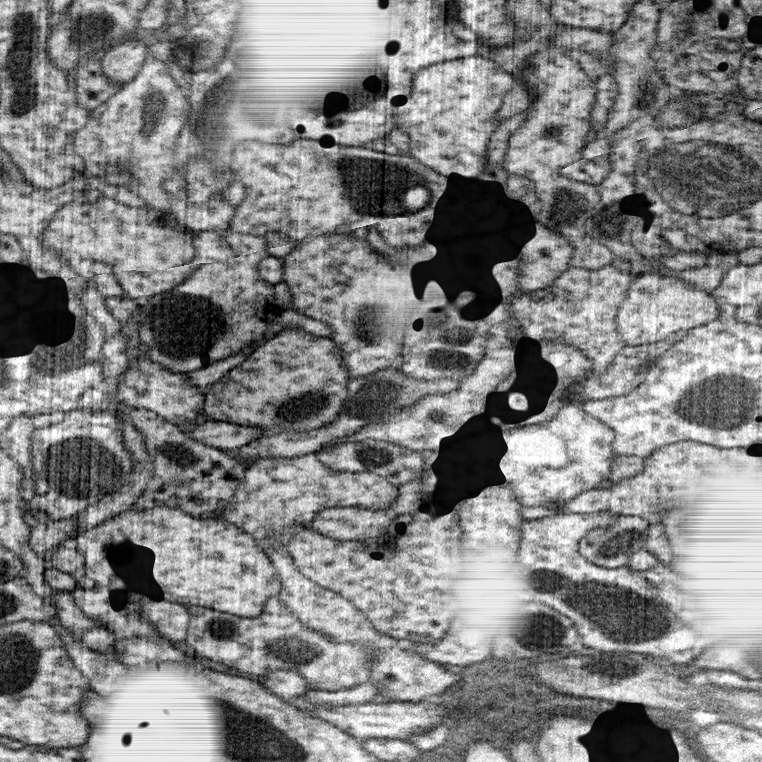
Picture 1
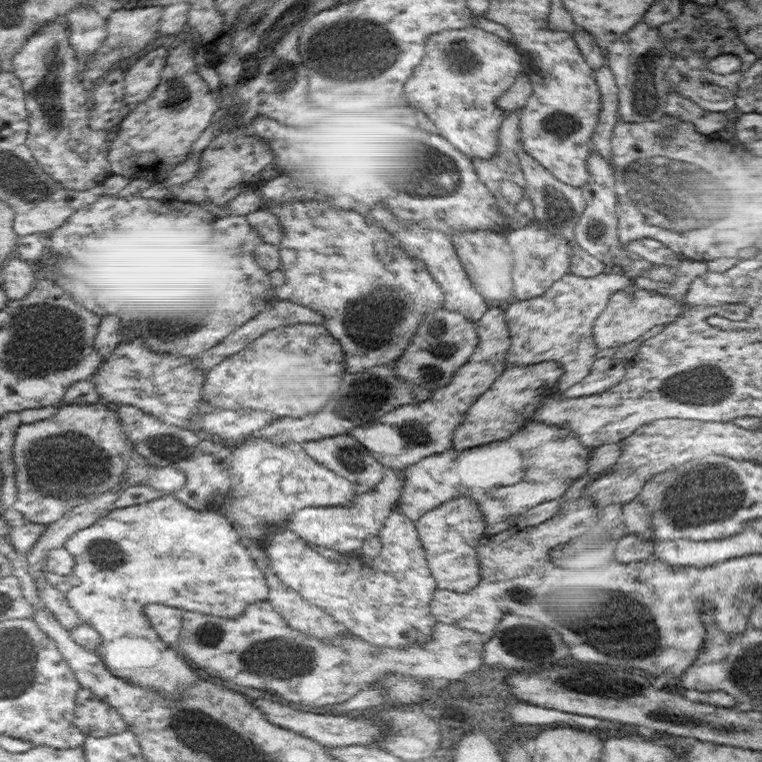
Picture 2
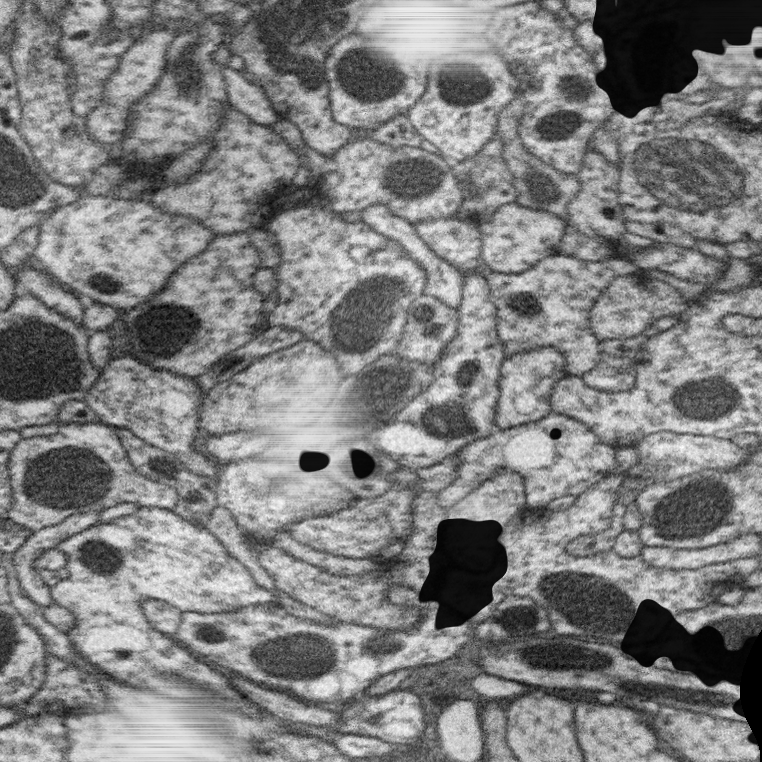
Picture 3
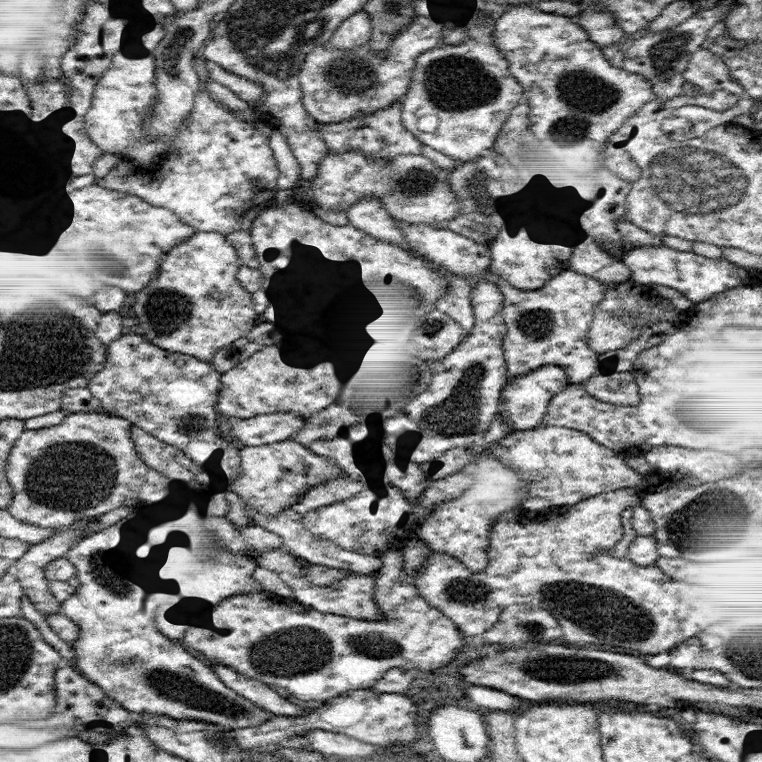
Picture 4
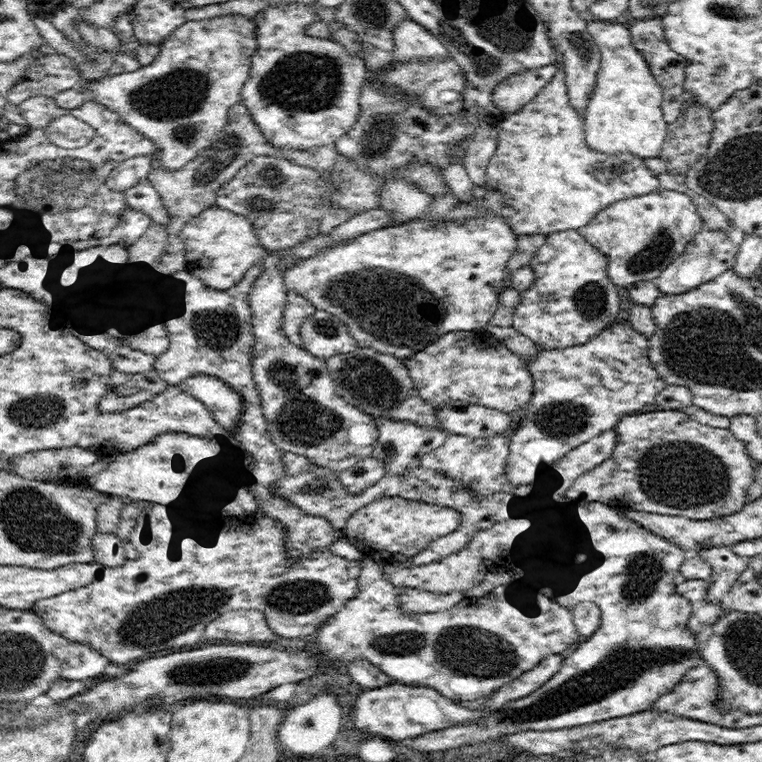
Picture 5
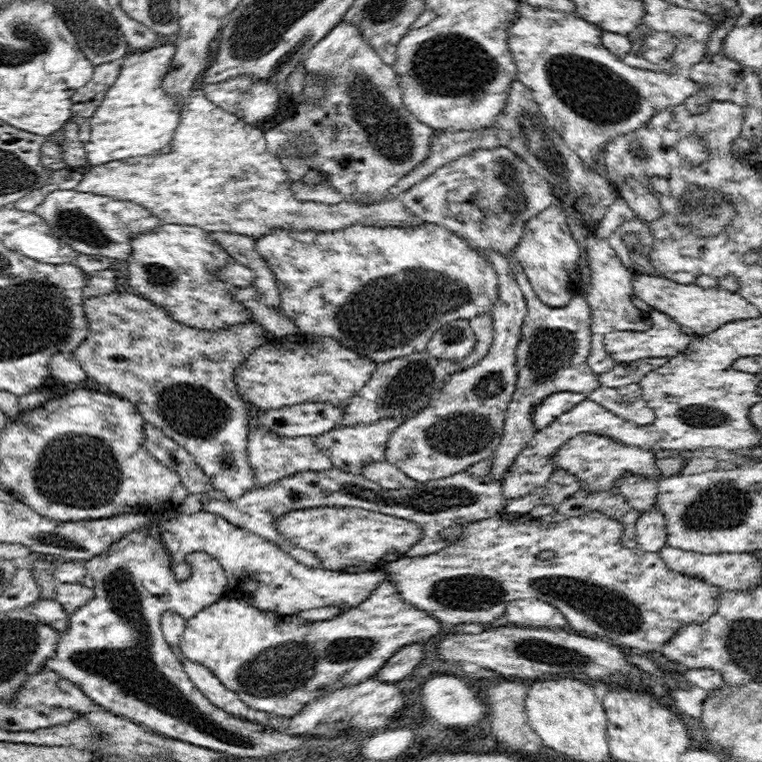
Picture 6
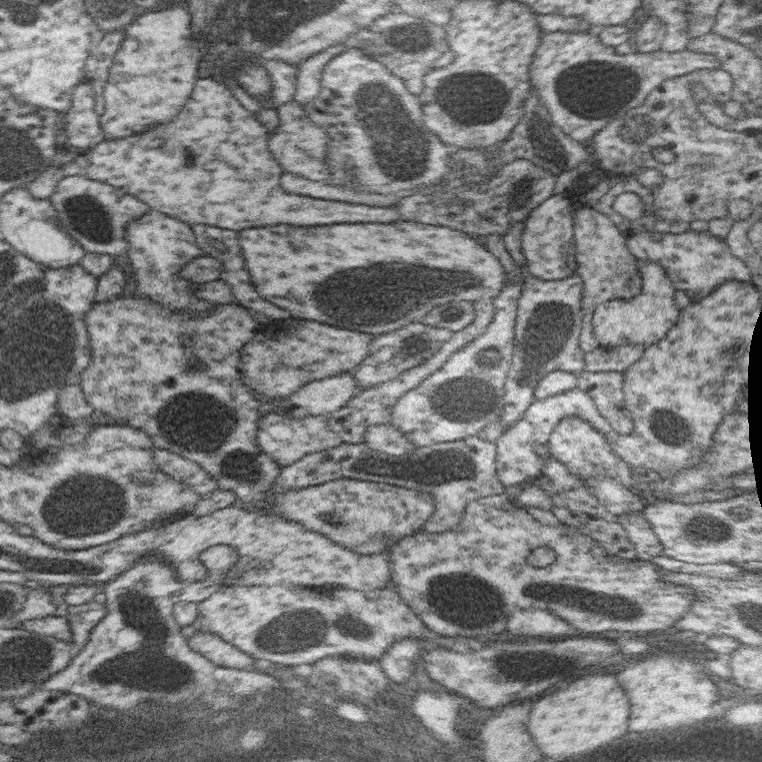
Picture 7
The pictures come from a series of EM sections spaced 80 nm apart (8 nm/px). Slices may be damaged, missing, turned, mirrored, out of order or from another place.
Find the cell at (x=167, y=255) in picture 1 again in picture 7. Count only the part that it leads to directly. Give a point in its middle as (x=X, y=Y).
(x=96, y=213)

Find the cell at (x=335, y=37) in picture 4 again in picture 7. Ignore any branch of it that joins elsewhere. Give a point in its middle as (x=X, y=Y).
(x=382, y=151)

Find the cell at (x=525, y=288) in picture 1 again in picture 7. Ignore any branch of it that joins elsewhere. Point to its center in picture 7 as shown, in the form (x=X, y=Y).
(x=548, y=249)

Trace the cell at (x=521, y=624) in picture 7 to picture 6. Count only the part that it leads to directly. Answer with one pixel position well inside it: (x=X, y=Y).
(x=533, y=612)

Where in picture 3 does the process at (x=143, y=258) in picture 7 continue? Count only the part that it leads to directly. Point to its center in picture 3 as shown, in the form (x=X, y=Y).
(x=205, y=315)

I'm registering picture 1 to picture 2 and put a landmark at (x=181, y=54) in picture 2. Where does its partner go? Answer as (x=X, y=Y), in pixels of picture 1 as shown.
(x=158, y=50)

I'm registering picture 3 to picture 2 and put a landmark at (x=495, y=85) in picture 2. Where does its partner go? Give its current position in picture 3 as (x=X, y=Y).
(x=493, y=103)

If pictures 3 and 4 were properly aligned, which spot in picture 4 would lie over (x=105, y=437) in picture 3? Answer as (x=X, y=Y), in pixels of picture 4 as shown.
(x=109, y=428)

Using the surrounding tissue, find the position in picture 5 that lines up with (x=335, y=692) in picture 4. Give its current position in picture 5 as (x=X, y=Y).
(x=437, y=692)

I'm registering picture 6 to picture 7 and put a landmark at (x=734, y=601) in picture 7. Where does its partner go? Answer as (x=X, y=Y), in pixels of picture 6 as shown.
(x=725, y=611)

